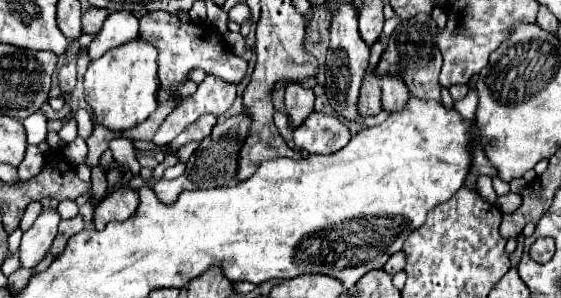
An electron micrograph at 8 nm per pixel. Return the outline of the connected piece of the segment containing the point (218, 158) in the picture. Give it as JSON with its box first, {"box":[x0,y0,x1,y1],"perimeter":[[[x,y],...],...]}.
{"box":[154,113,252,203],"perimeter":[[[238,113],[238,115],[224,119],[222,123],[216,123],[212,133],[206,139],[202,139],[200,147],[190,155],[190,159],[186,163],[186,173],[174,181],[160,179],[154,185],[156,197],[164,203],[172,203],[184,189],[210,189],[210,187],[224,187],[224,185],[232,183],[238,173],[238,155],[244,145],[244,139],[250,131],[250,125],[252,125],[252,117],[248,113]]]}

